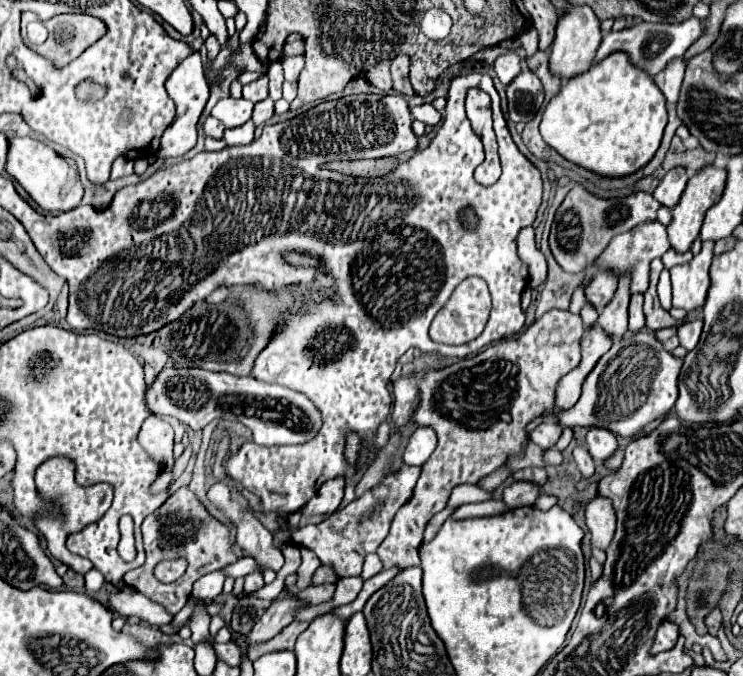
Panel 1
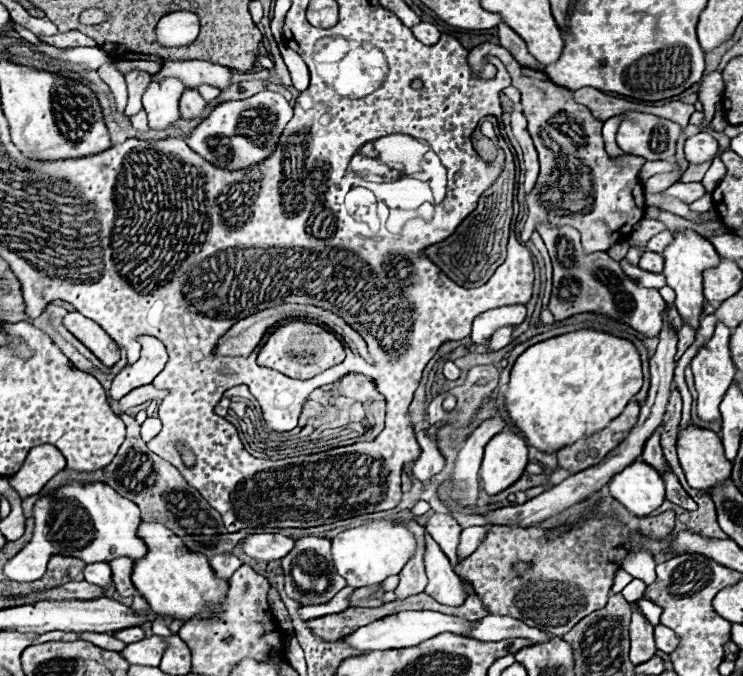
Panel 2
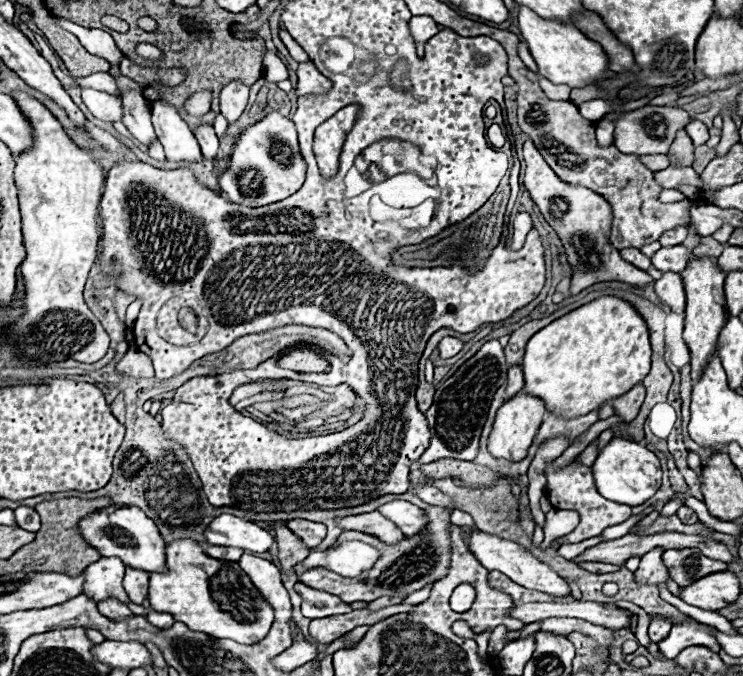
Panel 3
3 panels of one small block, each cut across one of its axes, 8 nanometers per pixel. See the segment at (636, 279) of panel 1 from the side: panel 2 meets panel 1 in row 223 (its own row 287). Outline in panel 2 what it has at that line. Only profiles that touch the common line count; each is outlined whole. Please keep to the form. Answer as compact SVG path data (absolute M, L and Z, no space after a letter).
M620 260L620 264L622 264L624 272L626 272L632 280L636 280L640 286L644 286L644 288L662 288L662 286L666 284L666 278L664 278L662 274L646 272L646 270L638 268L638 266L632 266L628 260Z

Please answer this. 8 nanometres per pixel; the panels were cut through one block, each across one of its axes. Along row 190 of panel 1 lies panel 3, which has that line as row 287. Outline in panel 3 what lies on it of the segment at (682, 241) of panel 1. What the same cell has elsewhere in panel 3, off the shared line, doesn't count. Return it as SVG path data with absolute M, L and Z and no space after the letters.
M692 256L684 272L680 274L686 290L686 322L684 322L684 342L692 354L692 380L698 380L702 366L708 364L708 358L714 356L716 340L726 322L726 298L724 298L724 272L718 270L714 258Z

